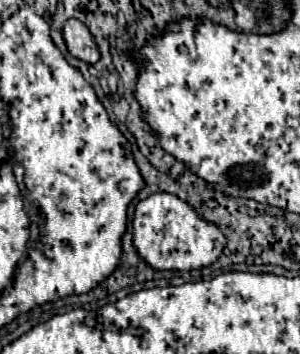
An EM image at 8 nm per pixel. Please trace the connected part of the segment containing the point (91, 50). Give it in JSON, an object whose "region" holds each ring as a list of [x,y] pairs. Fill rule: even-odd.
{"region":[[[69,18],[63,26],[63,40],[67,44],[67,50],[87,62],[87,64],[95,64],[99,60],[99,50],[93,42],[91,32],[87,30],[87,26],[83,22],[79,22],[77,18]]]}

